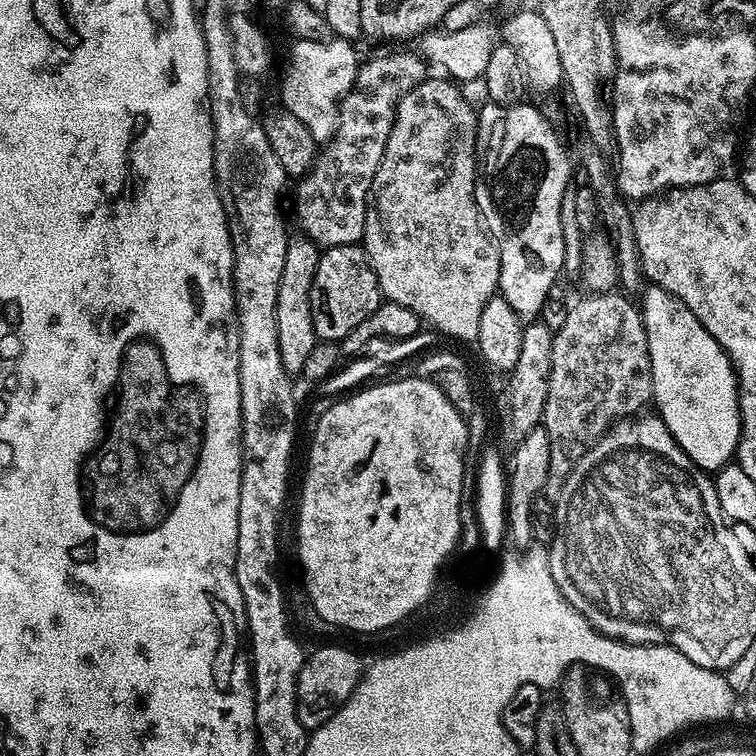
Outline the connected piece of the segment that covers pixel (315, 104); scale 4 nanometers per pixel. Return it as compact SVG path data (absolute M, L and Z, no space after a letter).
M333 38L330 42L296 40L292 48L292 61L284 72L284 85L280 96L286 112L298 118L313 134L320 146L327 145L340 125L341 101L356 87L358 59L351 43Z

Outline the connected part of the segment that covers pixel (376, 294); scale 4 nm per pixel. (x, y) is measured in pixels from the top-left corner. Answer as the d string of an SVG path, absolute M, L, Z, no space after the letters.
M343 244L325 248L320 253L318 270L314 274L314 286L310 290L310 310L314 314L314 330L321 341L342 342L358 322L362 322L382 303L378 278L370 266L368 256L360 244Z

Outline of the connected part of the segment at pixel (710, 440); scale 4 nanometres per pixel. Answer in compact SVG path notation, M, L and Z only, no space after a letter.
M650 286L644 290L642 299L655 411L670 430L676 445L689 456L693 464L709 474L715 473L735 457L736 447L740 445L740 389L732 359L723 346L708 333L706 326L702 326L698 318L694 318L686 302L682 302L674 294Z

